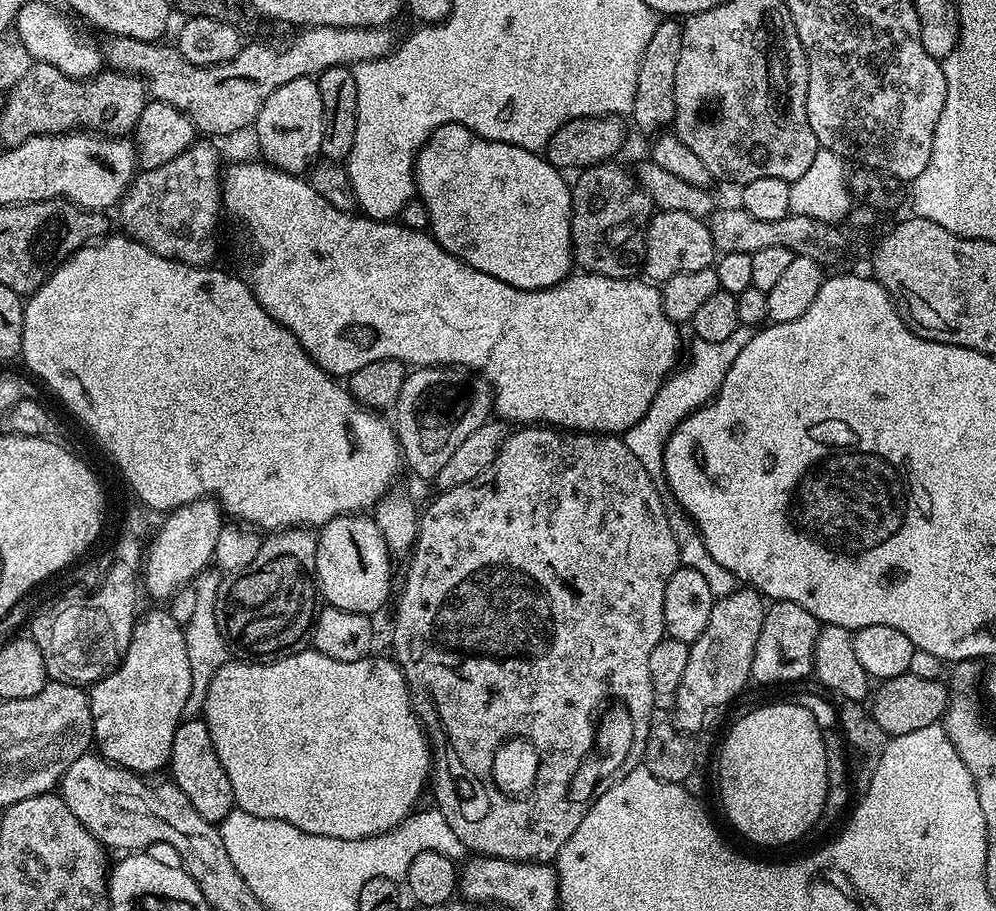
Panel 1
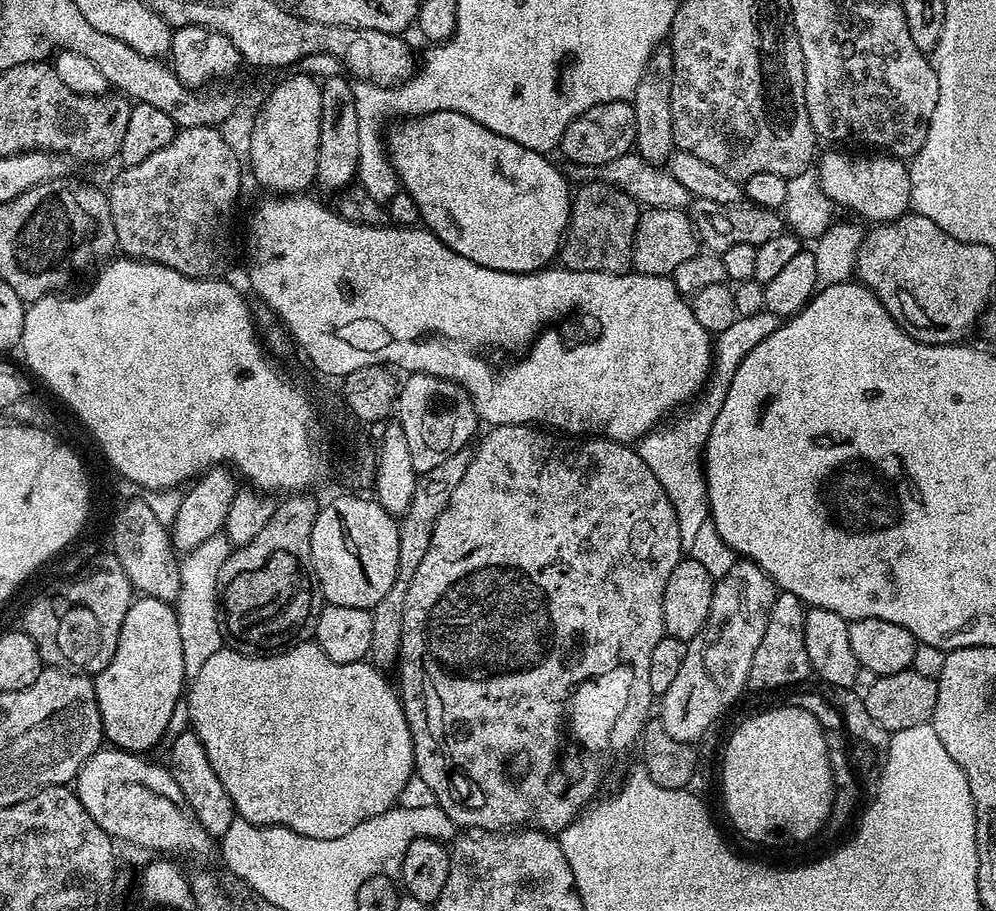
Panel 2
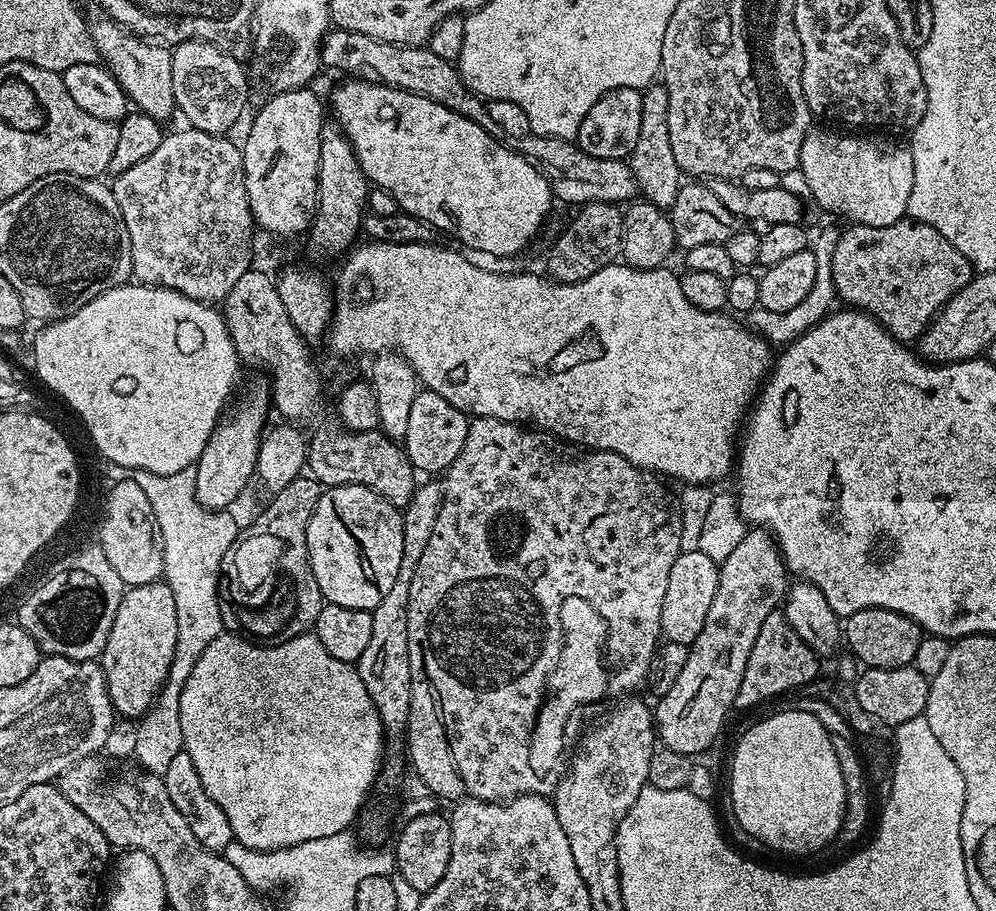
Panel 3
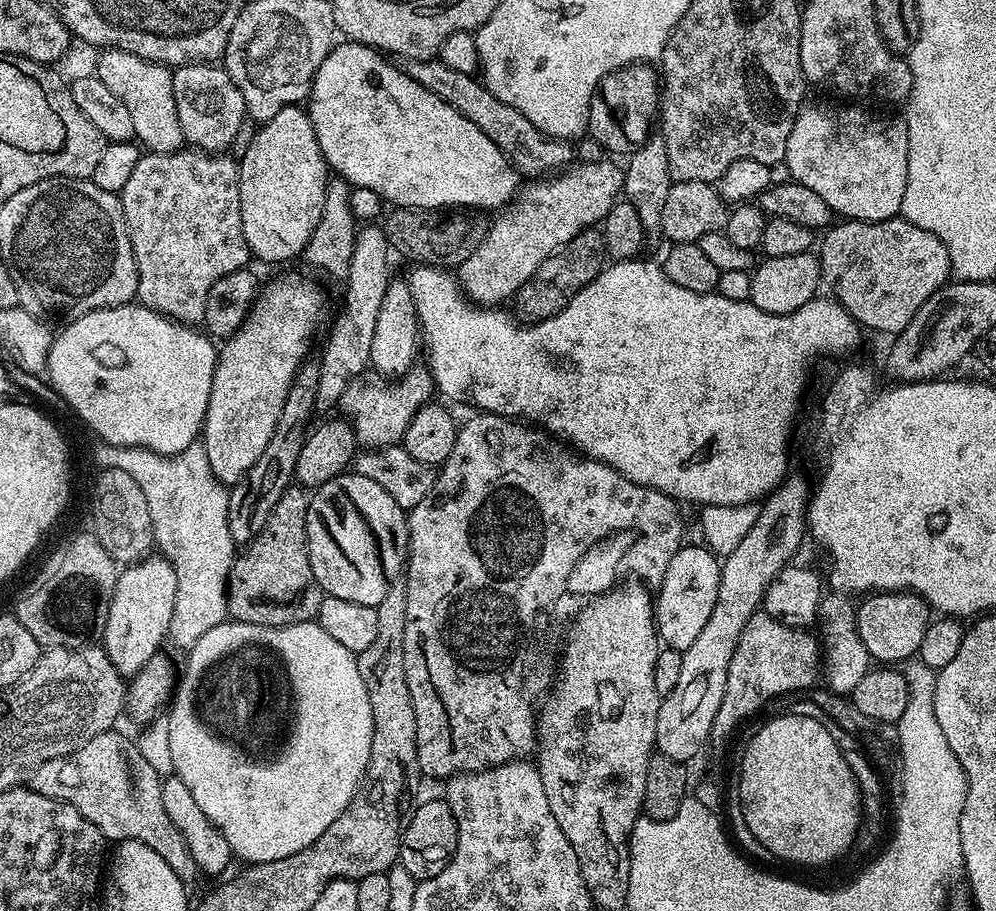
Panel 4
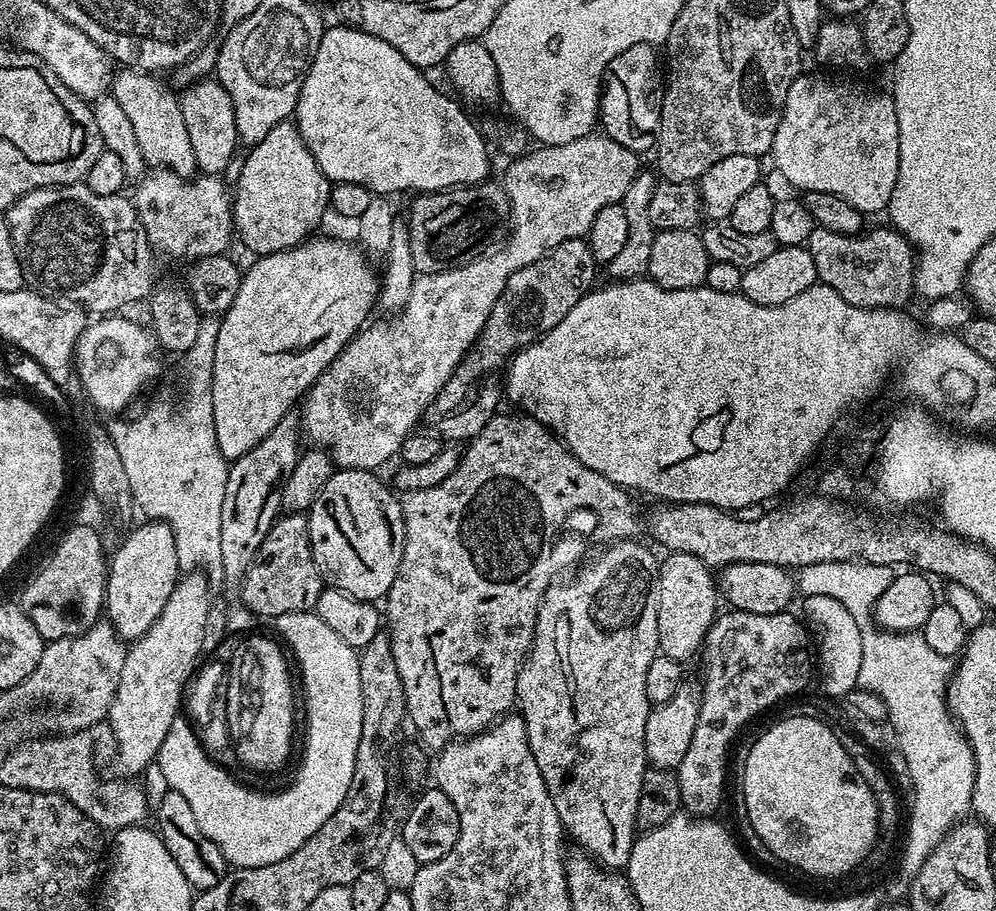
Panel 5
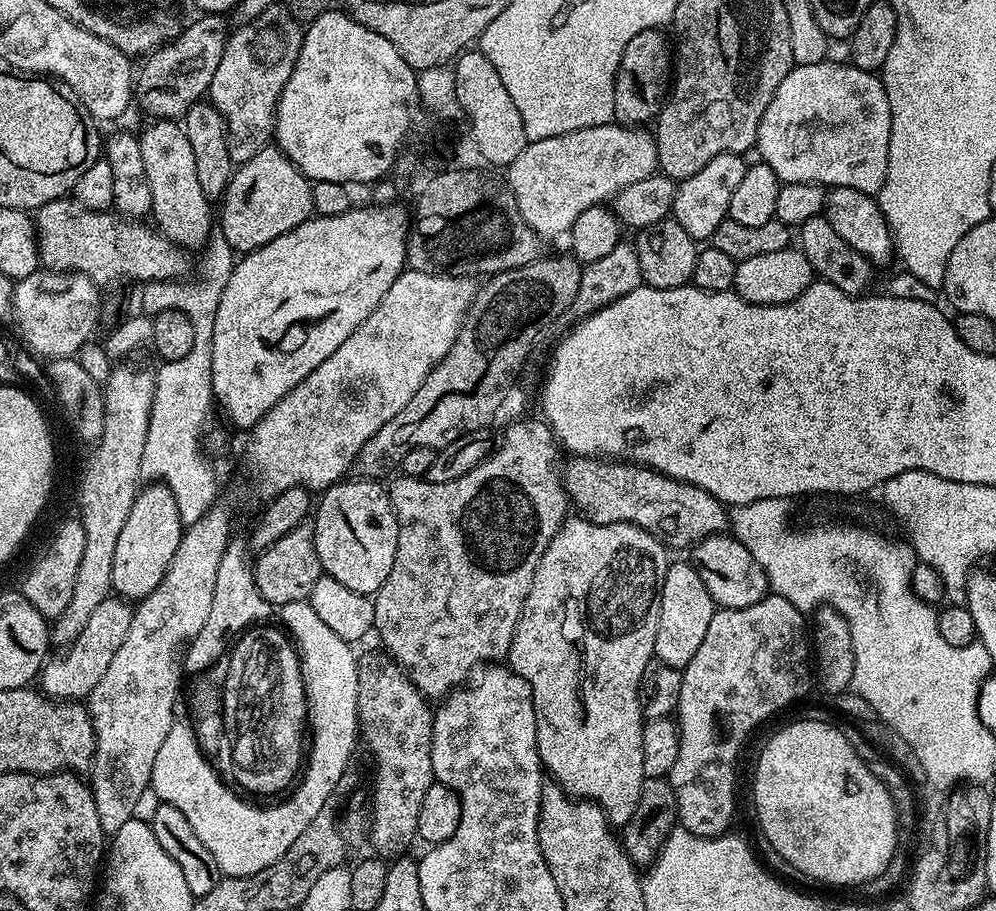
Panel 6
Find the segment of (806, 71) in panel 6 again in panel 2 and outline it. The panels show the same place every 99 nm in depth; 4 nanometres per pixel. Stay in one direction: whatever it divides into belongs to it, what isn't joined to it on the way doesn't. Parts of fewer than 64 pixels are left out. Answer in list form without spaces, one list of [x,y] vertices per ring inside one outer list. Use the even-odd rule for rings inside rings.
[[[828,152],[825,156],[823,153],[819,157],[818,175],[826,198],[830,198],[833,205],[840,207],[841,204],[842,207],[872,220],[868,222],[896,220],[905,215],[912,203],[909,165],[887,154],[860,155],[864,156],[858,157],[857,160],[851,160],[844,152]]]

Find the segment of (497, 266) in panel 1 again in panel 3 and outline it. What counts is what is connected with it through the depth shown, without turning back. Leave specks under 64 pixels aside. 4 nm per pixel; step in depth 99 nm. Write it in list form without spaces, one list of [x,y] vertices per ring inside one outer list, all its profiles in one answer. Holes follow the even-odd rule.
[[[371,78],[348,79],[352,80],[342,81],[333,90],[331,113],[333,110],[342,121],[338,122],[352,143],[365,178],[375,187],[389,192],[399,211],[425,222],[449,216],[460,227],[456,236],[465,244],[463,247],[483,254],[514,256],[533,238],[546,209],[554,202],[554,193],[546,177],[526,157],[507,143],[495,140],[482,130],[482,126],[470,122],[470,118],[430,98],[392,88]]]

